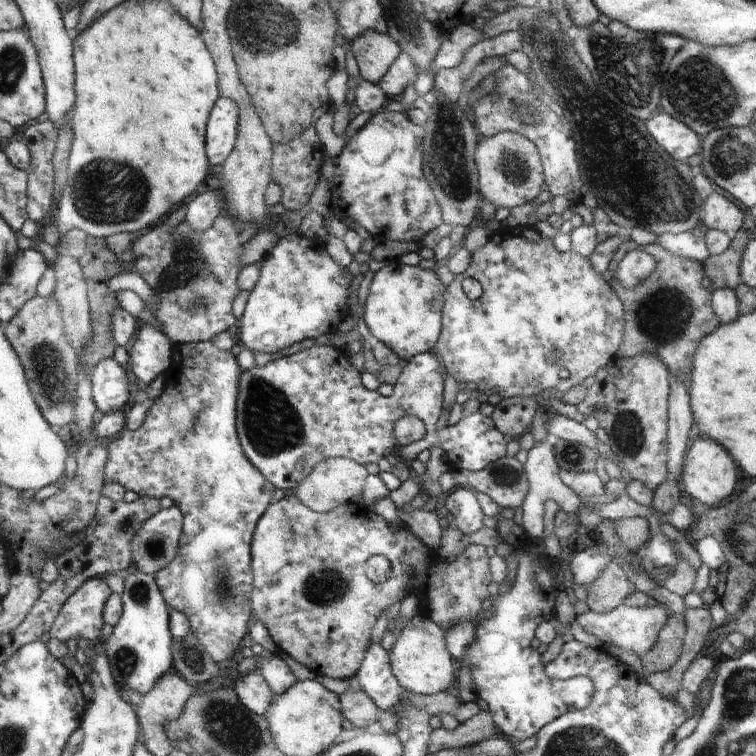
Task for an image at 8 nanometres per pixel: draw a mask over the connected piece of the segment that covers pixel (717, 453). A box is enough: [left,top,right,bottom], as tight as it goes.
[678,438,738,506]

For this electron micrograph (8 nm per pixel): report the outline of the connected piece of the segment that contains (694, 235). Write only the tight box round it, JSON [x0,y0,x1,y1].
[655,228,710,263]

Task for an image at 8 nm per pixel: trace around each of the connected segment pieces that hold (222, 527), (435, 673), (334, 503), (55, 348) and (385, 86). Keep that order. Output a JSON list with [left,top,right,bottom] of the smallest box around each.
[[106,340,274,664],[389,614,454,696],[291,458,368,512],[7,295,80,428],[377,51,419,100]]

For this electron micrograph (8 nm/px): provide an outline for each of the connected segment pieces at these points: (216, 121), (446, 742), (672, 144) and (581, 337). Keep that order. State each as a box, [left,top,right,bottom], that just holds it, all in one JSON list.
[[208,97,239,166],[430,711,497,753],[646,114,700,160],[434,226,626,400]]

